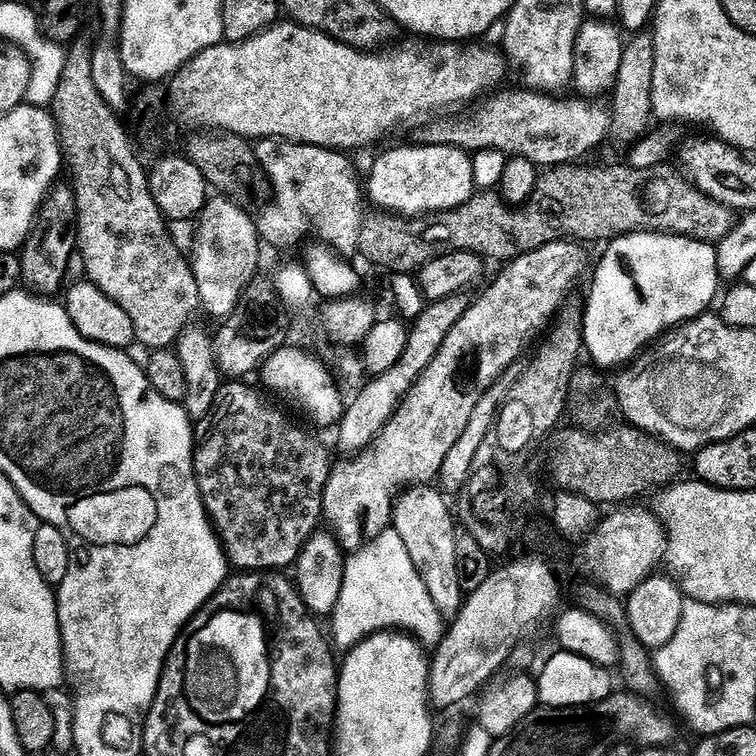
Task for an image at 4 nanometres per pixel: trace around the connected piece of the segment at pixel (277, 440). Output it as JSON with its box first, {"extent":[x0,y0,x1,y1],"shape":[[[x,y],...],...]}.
{"extent":[196,386,334,573],"shape":[[[236,386],[232,393],[227,393],[220,429],[197,447],[196,475],[204,495],[204,507],[224,546],[229,565],[245,573],[271,573],[290,567],[315,538],[320,523],[325,523],[324,495],[332,478],[334,461],[331,450],[315,436],[311,427],[303,428],[290,413],[283,412],[267,391],[244,387],[248,386]]]}

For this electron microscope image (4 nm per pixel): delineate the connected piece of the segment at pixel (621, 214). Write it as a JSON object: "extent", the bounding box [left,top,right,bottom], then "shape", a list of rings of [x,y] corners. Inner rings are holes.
{"extent":[538,162,738,246],"shape":[[[564,162],[556,168],[552,173],[545,175],[542,180],[542,195],[538,202],[558,202],[558,206],[562,206],[562,235],[565,238],[571,238],[577,242],[589,242],[588,240],[604,240],[603,242],[611,242],[619,237],[628,236],[632,232],[659,232],[670,236],[686,236],[689,240],[700,240],[704,244],[713,246],[719,245],[727,238],[728,235],[737,227],[738,216],[731,208],[728,208],[722,202],[714,202],[714,198],[710,198],[706,194],[702,194],[702,190],[695,188],[688,180],[683,172],[672,168],[667,162],[661,162],[651,168],[634,168],[631,166],[623,166],[624,168],[575,168],[576,164],[572,162]]]}

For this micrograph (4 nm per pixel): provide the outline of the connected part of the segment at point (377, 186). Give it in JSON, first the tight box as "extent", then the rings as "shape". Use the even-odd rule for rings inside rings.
{"extent":[366,144,477,218],"shape":[[[428,144],[424,148],[392,148],[385,156],[376,160],[372,177],[367,177],[366,193],[369,201],[377,208],[385,208],[385,213],[409,218],[427,218],[438,212],[448,212],[460,208],[472,200],[477,193],[475,166],[469,151],[453,148],[446,144]]]}

